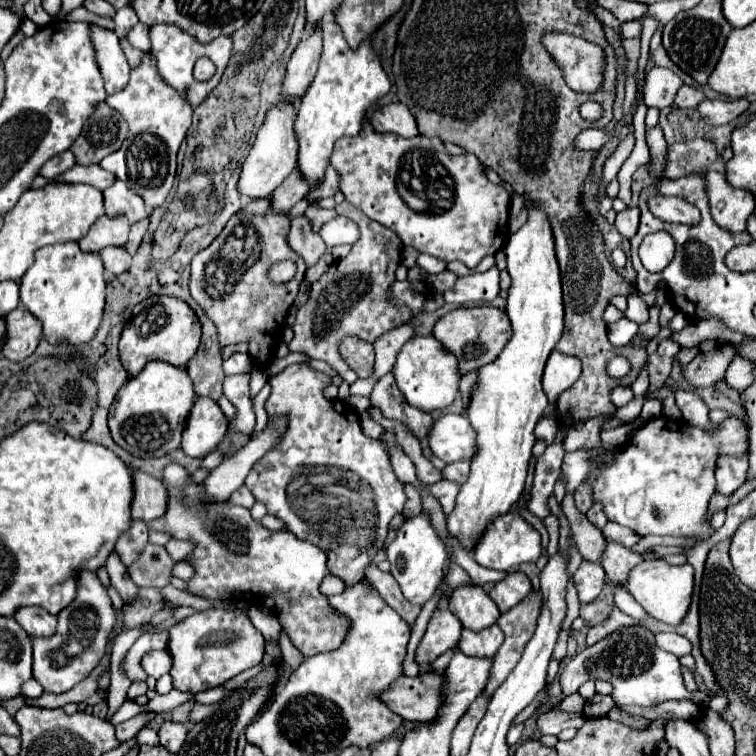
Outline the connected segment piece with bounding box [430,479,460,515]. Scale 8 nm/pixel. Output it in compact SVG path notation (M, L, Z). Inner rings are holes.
M444 479L444 481L438 481L434 485L430 485L430 493L442 503L442 509L444 513L452 513L452 509L456 507L456 493L460 491L460 485Z

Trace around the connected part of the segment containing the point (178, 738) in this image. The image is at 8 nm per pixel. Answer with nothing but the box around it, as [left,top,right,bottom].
[158,721,188,753]

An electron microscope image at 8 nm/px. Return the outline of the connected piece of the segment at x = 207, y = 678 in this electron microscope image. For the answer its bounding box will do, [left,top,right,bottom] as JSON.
[168,611,264,693]

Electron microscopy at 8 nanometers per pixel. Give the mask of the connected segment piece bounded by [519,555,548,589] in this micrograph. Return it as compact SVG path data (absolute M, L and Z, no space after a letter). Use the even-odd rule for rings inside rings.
M541 555L536 562L522 563L519 571L522 571L531 581L533 589L540 589L540 573L548 562L548 557Z

